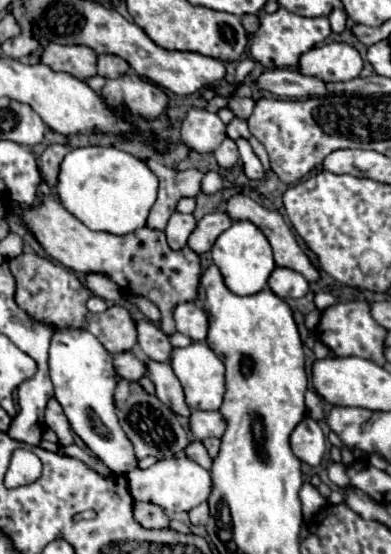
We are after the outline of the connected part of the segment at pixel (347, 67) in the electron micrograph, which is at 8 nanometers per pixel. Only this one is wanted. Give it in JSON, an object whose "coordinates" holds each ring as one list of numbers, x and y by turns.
{"coordinates":[[330,42,312,48,300,58,300,72,324,82,346,82,360,74,362,58,356,48,344,42]]}

